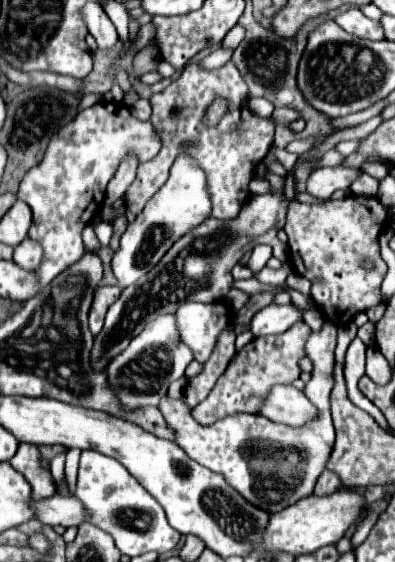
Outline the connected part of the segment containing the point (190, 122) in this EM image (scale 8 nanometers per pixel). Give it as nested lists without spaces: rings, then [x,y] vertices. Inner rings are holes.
[[[190,61],[178,79],[174,79],[162,93],[152,95],[150,123],[154,125],[162,141],[162,149],[154,159],[138,165],[136,179],[124,195],[126,209],[138,215],[144,209],[146,201],[156,195],[156,191],[166,183],[176,157],[186,153],[196,159],[206,173],[206,187],[212,201],[210,217],[224,221],[234,219],[244,203],[248,203],[248,199],[252,197],[248,185],[256,175],[256,167],[274,145],[274,123],[252,113],[248,99],[248,85],[244,83],[244,77],[240,75],[240,71],[236,71],[236,65],[232,61],[218,69],[204,69],[198,65],[198,61]],[[218,97],[228,101],[228,109],[226,115],[222,115],[220,123],[210,127],[204,123],[204,117],[208,107]]]

